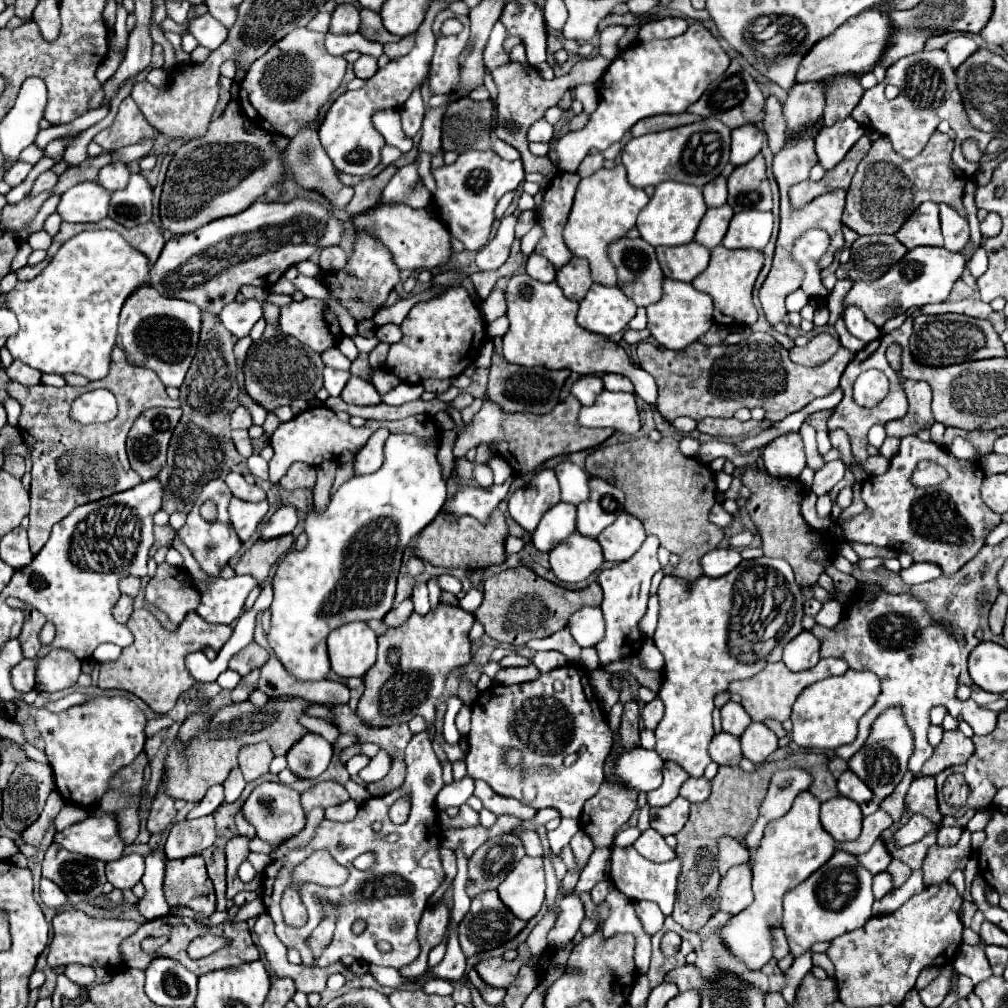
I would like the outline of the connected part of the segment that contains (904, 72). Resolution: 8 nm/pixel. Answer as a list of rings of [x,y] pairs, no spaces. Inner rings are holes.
[[[923,50],[919,54],[911,54],[907,58],[897,60],[895,66],[887,68],[885,80],[863,94],[861,102],[855,106],[851,116],[855,120],[859,120],[859,124],[863,124],[863,128],[877,130],[883,136],[887,136],[893,144],[893,150],[897,154],[901,154],[903,158],[915,158],[925,148],[929,136],[937,130],[937,124],[941,120],[947,120],[951,124],[951,128],[955,130],[953,160],[967,176],[973,176],[973,172],[977,170],[979,164],[963,158],[963,154],[961,154],[963,140],[975,138],[979,150],[983,152],[981,162],[987,162],[993,158],[993,156],[985,154],[987,144],[993,140],[991,134],[989,132],[975,132],[975,128],[971,128],[971,124],[967,124],[967,114],[963,112],[963,104],[961,104],[959,92],[955,88],[955,70],[949,68],[945,50],[933,50],[933,52]],[[887,84],[895,84],[897,88],[901,88],[901,94],[895,100],[885,98],[883,90]]]

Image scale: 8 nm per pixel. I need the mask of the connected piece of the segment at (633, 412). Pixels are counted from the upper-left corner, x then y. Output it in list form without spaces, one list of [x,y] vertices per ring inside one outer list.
[[[603,390],[591,406],[581,408],[577,422],[585,428],[613,428],[635,434],[641,428],[635,394]]]

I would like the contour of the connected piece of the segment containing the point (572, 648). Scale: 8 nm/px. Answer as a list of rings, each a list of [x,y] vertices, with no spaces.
[[[563,628],[561,632],[553,634],[549,638],[543,638],[543,640],[531,640],[527,646],[533,652],[539,652],[539,650],[557,650],[557,652],[565,654],[569,662],[578,662],[582,650],[577,642],[571,638],[569,628]]]

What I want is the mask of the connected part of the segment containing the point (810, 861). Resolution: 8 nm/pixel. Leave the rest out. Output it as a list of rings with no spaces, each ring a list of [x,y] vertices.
[[[799,792],[791,810],[783,818],[769,822],[759,846],[749,850],[755,900],[743,912],[729,918],[719,932],[727,952],[741,960],[749,970],[759,970],[773,956],[771,928],[781,924],[785,892],[799,886],[833,856],[835,840],[819,822],[819,806],[821,802],[811,792]]]

